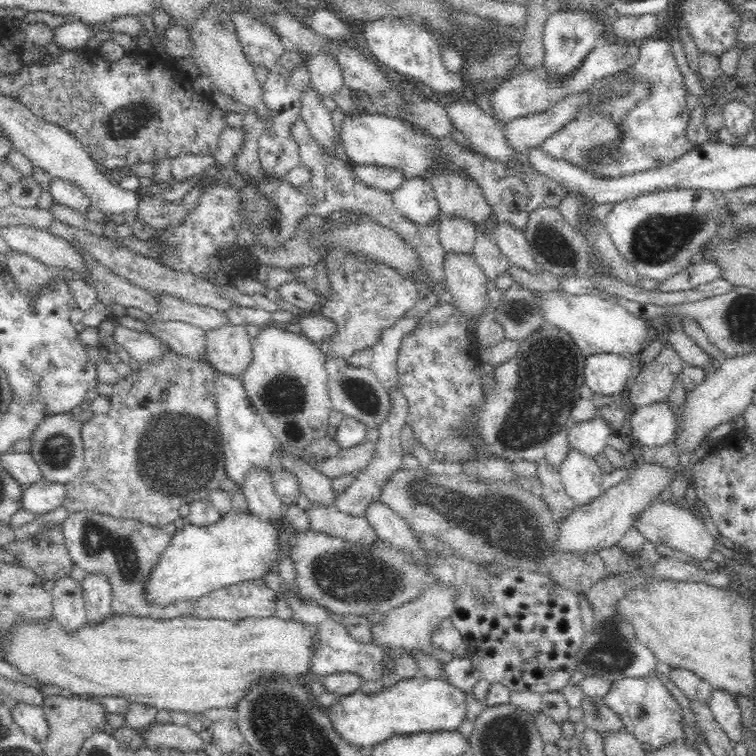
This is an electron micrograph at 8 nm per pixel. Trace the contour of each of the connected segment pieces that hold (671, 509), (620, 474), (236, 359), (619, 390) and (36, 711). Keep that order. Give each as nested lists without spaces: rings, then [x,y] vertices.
[[[659,503],[652,504],[652,508],[644,514],[640,520],[638,530],[642,532],[646,539],[650,540],[655,546],[666,545],[676,551],[687,554],[688,559],[696,562],[706,562],[716,550],[716,540],[714,536],[706,530],[702,520],[698,519],[690,511],[680,508],[678,503]]]
[[[570,450],[566,462],[562,464],[560,478],[566,495],[576,506],[586,506],[598,496],[612,488],[631,472],[615,469],[611,474],[600,470],[593,458],[586,458],[575,450]]]
[[[224,323],[205,330],[205,358],[212,368],[239,378],[252,360],[250,336],[245,325]]]
[[[588,355],[584,376],[593,396],[626,396],[628,380],[632,376],[632,364],[618,356]]]
[[[17,701],[16,706],[11,709],[16,726],[29,738],[33,738],[42,747],[48,734],[48,725],[44,719],[42,708],[36,704],[28,704],[23,701]]]

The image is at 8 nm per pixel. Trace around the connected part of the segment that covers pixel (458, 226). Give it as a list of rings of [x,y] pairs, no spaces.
[[[444,216],[439,226],[439,242],[446,257],[471,256],[477,234],[464,222]]]

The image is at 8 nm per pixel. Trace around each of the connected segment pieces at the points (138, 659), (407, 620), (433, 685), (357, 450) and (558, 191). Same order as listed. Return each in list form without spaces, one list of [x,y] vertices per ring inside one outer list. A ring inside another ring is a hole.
[[[275,614],[268,617],[248,617],[245,619],[229,621],[226,619],[202,619],[190,616],[184,616],[170,620],[154,620],[132,618],[124,616],[117,618],[112,616],[110,620],[106,620],[100,626],[92,627],[86,624],[76,636],[65,635],[59,624],[54,620],[51,628],[43,627],[25,627],[20,628],[20,632],[16,636],[12,636],[14,644],[8,650],[8,662],[16,666],[20,672],[25,675],[33,676],[39,680],[41,685],[51,684],[58,686],[66,691],[68,695],[92,695],[94,699],[99,699],[104,696],[116,696],[124,698],[128,703],[137,703],[140,705],[150,706],[160,711],[162,708],[168,711],[186,712],[198,714],[206,712],[211,708],[223,708],[228,712],[236,712],[239,705],[246,700],[248,694],[252,695],[254,688],[270,685],[270,682],[298,683],[302,678],[306,678],[308,674],[312,674],[312,660],[316,659],[316,654],[322,646],[322,627],[320,624],[308,623],[300,619],[284,620],[278,618]]]
[[[430,585],[426,590],[422,590],[418,596],[414,597],[402,606],[393,608],[386,613],[384,626],[374,626],[372,632],[375,642],[387,644],[395,648],[422,647],[432,655],[448,663],[452,659],[452,654],[446,651],[436,650],[431,645],[431,634],[438,623],[448,620],[451,613],[451,598],[453,592],[447,588]]]
[[[414,676],[410,679],[399,679],[397,684],[389,689],[383,689],[369,696],[360,692],[341,697],[329,708],[323,708],[323,714],[328,719],[330,729],[340,741],[345,742],[352,749],[358,749],[362,754],[372,752],[372,748],[384,740],[394,736],[411,736],[421,733],[443,734],[456,733],[460,725],[466,720],[466,696],[449,682],[443,680],[430,680],[422,676]]]
[[[364,440],[352,448],[340,449],[326,458],[309,455],[308,457],[297,457],[297,460],[313,468],[328,480],[334,480],[334,478],[339,478],[346,474],[359,473],[364,469],[375,452],[375,446],[376,444],[373,442]]]
[[[369,111],[346,114],[340,138],[351,162],[391,168],[399,172],[404,181],[430,181],[440,172],[453,172],[471,180],[486,197],[498,223],[522,234],[527,232],[534,212],[542,209],[558,210],[562,200],[569,194],[568,187],[544,174],[528,158],[516,157],[507,161],[496,159],[470,145],[462,146],[446,136],[437,137],[422,132],[388,114]]]

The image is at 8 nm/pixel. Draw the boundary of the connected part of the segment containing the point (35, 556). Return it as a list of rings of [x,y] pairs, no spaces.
[[[61,526],[40,530],[26,542],[13,541],[4,547],[20,555],[22,566],[36,571],[44,581],[70,577],[75,565]]]

